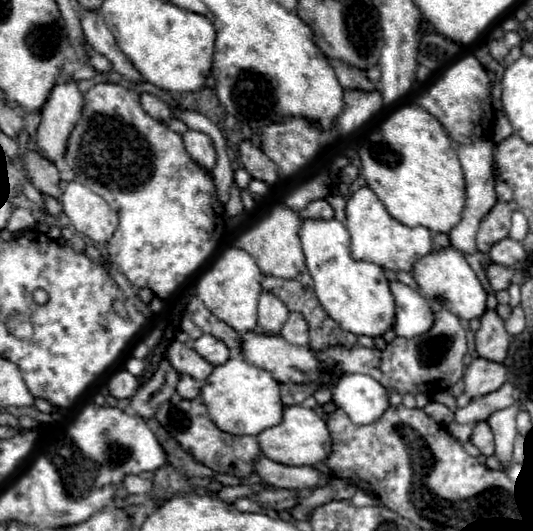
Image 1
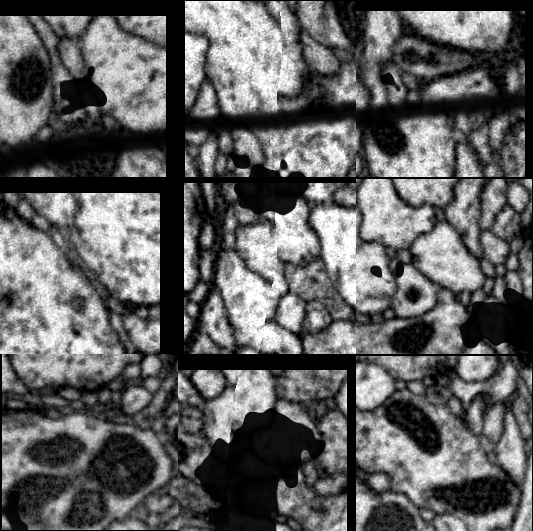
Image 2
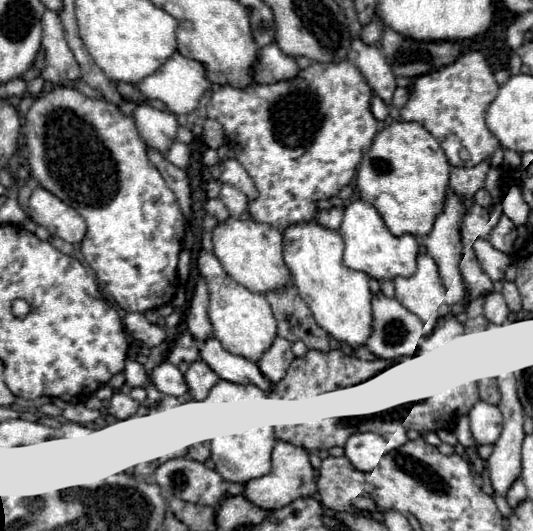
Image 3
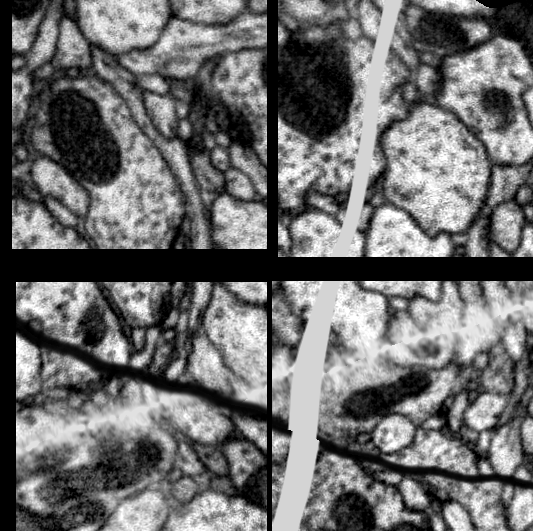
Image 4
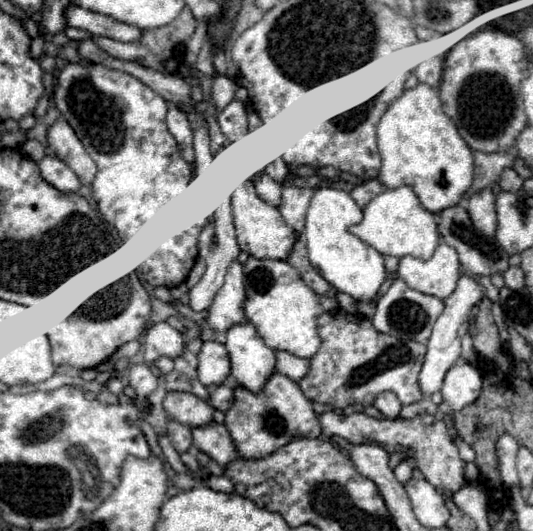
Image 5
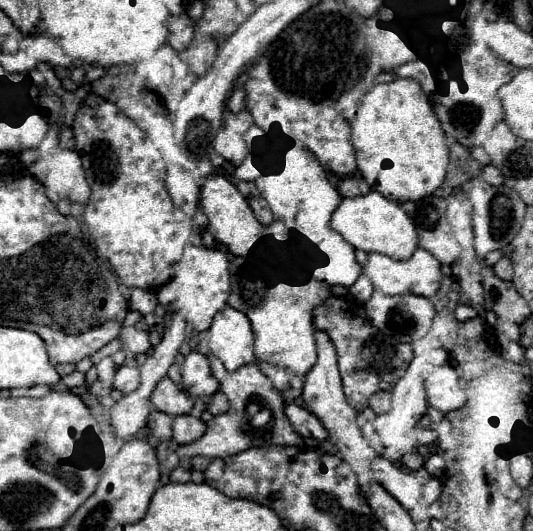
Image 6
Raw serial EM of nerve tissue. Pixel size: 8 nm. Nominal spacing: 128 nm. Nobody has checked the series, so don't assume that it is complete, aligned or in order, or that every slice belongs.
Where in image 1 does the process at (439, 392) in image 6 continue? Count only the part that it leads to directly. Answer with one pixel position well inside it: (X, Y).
(484, 377)

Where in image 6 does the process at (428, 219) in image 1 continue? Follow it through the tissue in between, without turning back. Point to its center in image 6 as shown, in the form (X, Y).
(401, 151)

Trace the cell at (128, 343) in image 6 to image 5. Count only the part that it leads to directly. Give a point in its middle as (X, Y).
(161, 341)

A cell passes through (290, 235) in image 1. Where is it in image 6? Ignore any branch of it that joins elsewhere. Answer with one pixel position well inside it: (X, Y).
(231, 222)

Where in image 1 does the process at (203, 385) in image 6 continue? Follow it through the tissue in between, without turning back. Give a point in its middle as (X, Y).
(216, 351)

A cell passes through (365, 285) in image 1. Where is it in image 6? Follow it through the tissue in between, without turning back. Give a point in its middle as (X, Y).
(298, 191)

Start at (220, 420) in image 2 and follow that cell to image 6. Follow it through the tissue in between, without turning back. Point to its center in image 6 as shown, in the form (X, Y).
(232, 340)

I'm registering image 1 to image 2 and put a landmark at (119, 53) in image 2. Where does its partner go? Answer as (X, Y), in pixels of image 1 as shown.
(138, 12)

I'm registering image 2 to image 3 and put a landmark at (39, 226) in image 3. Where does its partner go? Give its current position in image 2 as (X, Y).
(28, 199)

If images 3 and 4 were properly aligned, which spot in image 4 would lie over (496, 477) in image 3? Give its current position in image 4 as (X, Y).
(496, 459)

